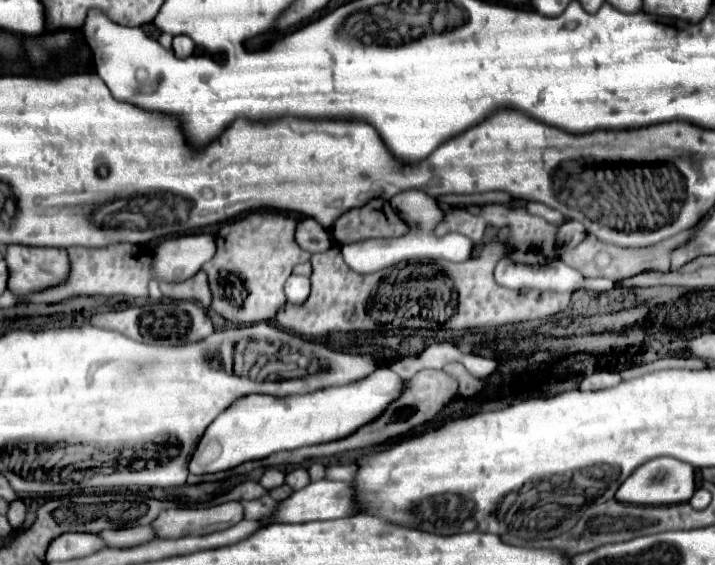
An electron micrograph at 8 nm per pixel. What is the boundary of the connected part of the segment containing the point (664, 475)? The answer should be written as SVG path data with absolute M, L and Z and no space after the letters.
M654 458L642 466L638 466L628 480L618 488L616 500L626 504L642 504L644 506L668 506L676 502L688 502L692 494L696 492L696 480L694 480L694 468L686 462L680 462L676 458Z

